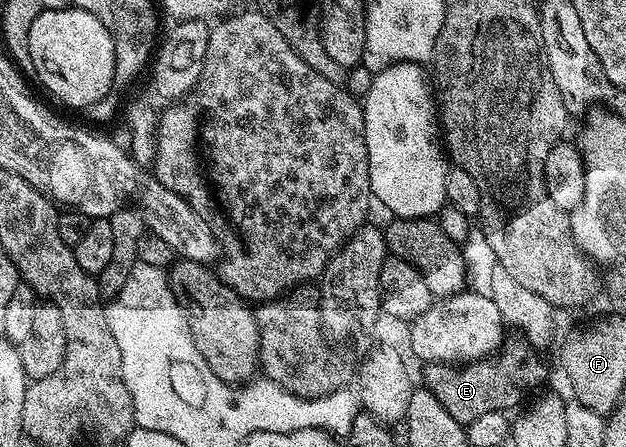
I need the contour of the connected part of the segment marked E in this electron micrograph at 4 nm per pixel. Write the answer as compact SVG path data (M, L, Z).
M514 337L506 339L497 353L480 360L462 364L437 361L426 363L423 368L425 369L422 380L424 387L435 394L435 398L442 402L443 408L454 420L466 426L487 412L509 412L509 409L515 407L529 391L535 389L547 374L544 362L537 356L538 351L522 337Z

